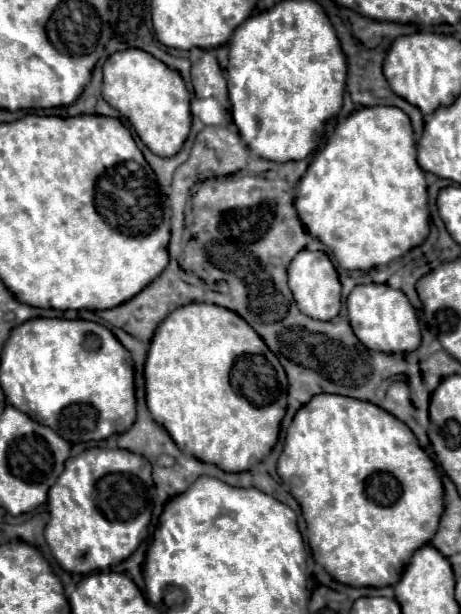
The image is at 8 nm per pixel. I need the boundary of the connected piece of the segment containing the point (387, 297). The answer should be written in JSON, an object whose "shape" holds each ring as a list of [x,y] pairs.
{"shape":[[[387,284],[355,286],[347,298],[347,310],[355,336],[369,350],[395,354],[395,352],[411,352],[421,344],[421,332],[415,308],[409,304],[407,296],[401,290],[393,290]]]}

